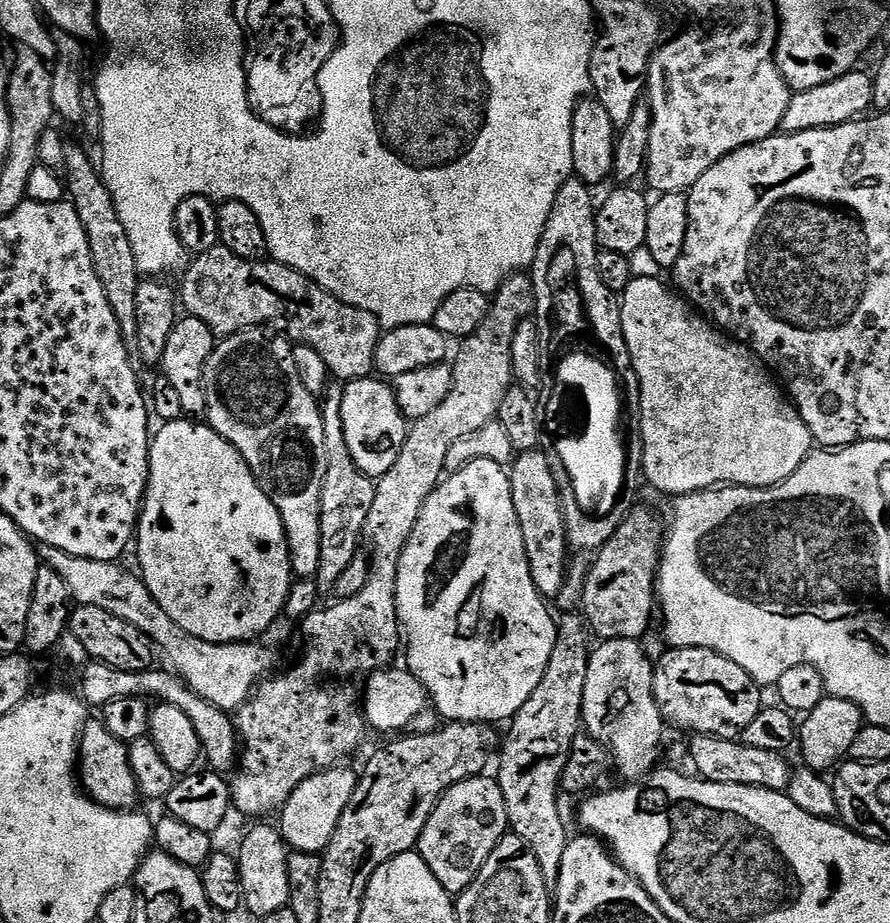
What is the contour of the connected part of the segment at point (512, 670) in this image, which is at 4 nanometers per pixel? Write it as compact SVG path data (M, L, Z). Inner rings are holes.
M475 460L464 468L459 468L456 472L445 475L443 479L441 479L440 485L430 494L430 498L426 498L426 506L422 506L422 514L418 514L418 526L414 526L414 534L410 534L410 542L406 542L406 546L402 550L402 558L398 566L398 582L396 583L396 609L400 615L400 627L403 635L406 637L406 652L408 648L406 667L409 672L412 672L418 678L418 682L422 682L422 686L428 694L431 707L435 709L445 721L459 722L462 724L491 724L496 726L499 725L499 720L504 720L503 722L511 721L512 717L518 714L518 710L522 710L522 706L526 706L526 698L530 698L530 694L534 694L534 690L538 690L538 682L542 682L542 674L546 674L546 666L550 662L550 654L554 650L554 642L556 641L556 625L558 620L555 615L552 617L551 610L544 604L547 604L545 597L540 595L538 586L534 586L534 578L532 577L530 562L526 554L526 542L522 538L522 526L518 526L518 514L514 510L512 478L506 471L505 465L499 464L498 462L490 462L489 460Z

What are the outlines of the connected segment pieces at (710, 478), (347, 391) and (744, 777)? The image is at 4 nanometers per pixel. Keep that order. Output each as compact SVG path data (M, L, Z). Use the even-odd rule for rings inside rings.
M654 277L634 278L630 286L626 286L620 300L622 334L626 338L626 346L630 350L632 365L638 374L640 383L640 433L644 443L643 479L647 483L649 480L658 491L665 492L666 495L672 496L671 498L679 498L688 496L691 492L706 492L721 486L769 488L790 478L796 473L798 466L802 466L802 462L814 448L810 430L802 422L799 412L786 399L781 385L773 379L769 369L757 360L755 354L746 345L740 343L739 340L733 340L719 328L706 322L705 317L699 311L694 310L692 305L677 295L671 287L668 289L662 281L663 279Z
M365 378L362 380L350 380L343 385L342 394L342 430L346 434L346 446L350 446L350 458L362 470L362 474L373 478L379 478L394 466L398 454L402 454L402 446L408 437L409 421L404 419L402 410L396 401L396 393L391 383L380 378Z
M693 735L687 741L690 764L697 768L699 779L709 780L711 784L733 784L765 788L771 792L787 793L792 777L793 765L788 764L788 756L774 750L754 750L739 739L721 740L718 736Z

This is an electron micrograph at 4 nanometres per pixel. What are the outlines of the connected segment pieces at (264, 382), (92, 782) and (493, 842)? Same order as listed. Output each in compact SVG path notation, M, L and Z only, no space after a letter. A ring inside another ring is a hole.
M264 326L247 328L241 332L235 332L233 336L225 336L217 343L216 349L213 350L206 362L206 370L204 371L204 389L206 390L206 406L208 407L206 423L222 438L226 438L226 442L230 442L230 446L234 446L238 450L238 454L242 454L246 466L250 466L254 478L260 483L262 490L270 498L270 502L274 502L274 506L279 510L284 533L286 534L286 542L288 543L293 577L314 578L318 574L318 562L322 562L322 522L320 521L320 515L322 514L322 482L326 478L324 414L321 401L312 396L306 390L306 386L302 386L302 378L298 378L298 370L294 366L294 354L292 353L293 341L279 331L277 331L278 333L268 331L272 330Z
M89 718L84 722L78 745L78 776L86 795L104 808L132 810L139 805L136 803L141 803L140 787L131 766L128 744L110 734L103 719Z
M495 775L471 776L440 795L420 835L418 851L444 889L459 894L472 885L486 858L508 831L506 798L502 798L502 786Z

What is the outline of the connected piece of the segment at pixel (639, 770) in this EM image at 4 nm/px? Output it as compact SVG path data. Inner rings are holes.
M636 638L603 641L599 645L601 648L597 647L593 651L590 666L586 670L583 727L595 740L601 740L608 746L615 771L628 776L624 778L643 778L657 767L656 759L659 761L662 756L660 739L664 736L664 728L666 729L666 721L658 710L652 689L654 664L651 659L648 661L647 654L640 649L640 642Z

